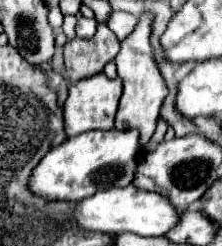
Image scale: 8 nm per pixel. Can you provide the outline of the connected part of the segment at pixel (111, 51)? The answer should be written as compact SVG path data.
M98 25L96 35L90 41L76 37L64 45L64 69L70 83L84 77L92 77L104 69L104 65L116 57L120 41L106 25Z

